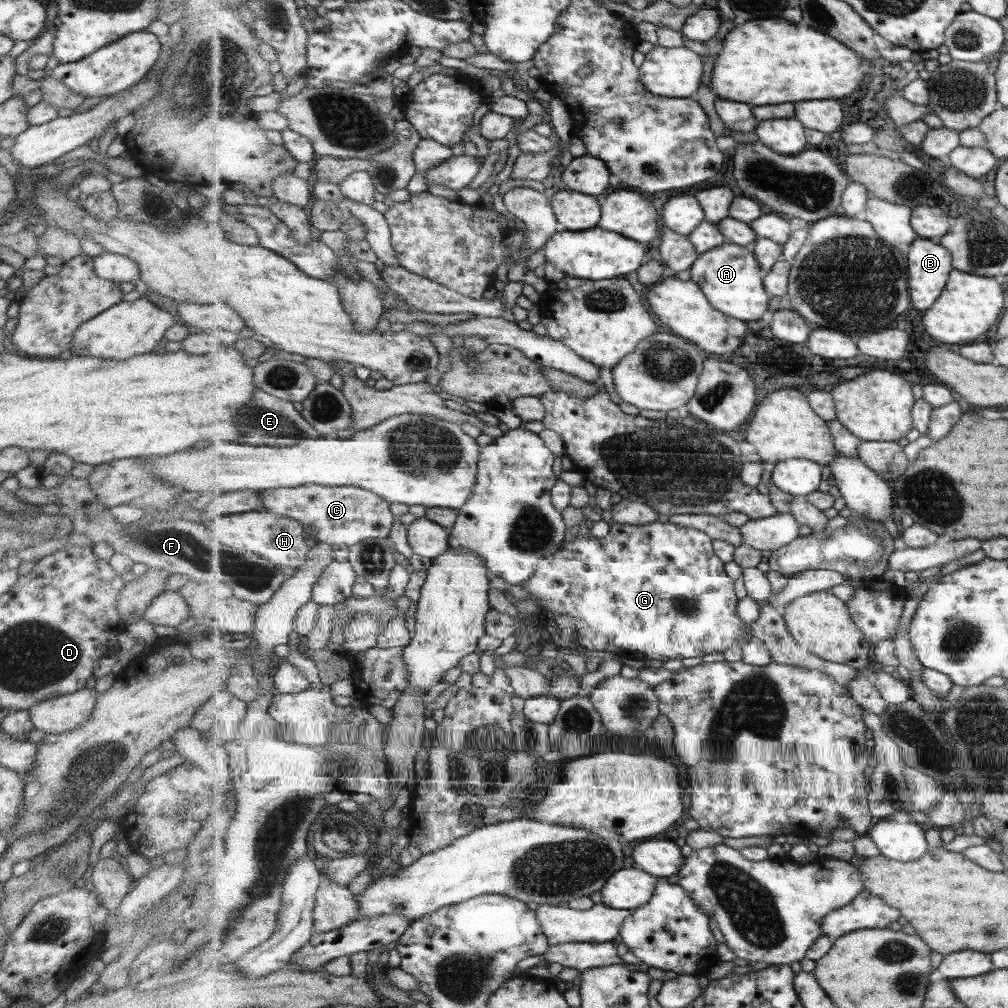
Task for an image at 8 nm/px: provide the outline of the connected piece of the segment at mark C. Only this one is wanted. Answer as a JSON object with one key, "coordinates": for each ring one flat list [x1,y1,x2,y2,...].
{"coordinates":[[311,483,263,491,260,499,264,510,298,520,307,530,314,528,317,541,339,547,349,548,366,538,387,538,397,518,391,512,390,502,370,490,355,486,333,487]]}

